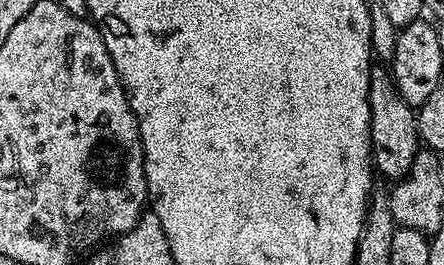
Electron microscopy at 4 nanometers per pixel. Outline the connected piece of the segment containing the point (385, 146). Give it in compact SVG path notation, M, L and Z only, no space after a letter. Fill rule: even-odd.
M371 68L368 107L370 108L370 148L374 158L374 169L382 172L386 177L401 179L409 171L420 148L418 114L415 106L409 105L400 95L398 84L394 81L389 68Z

